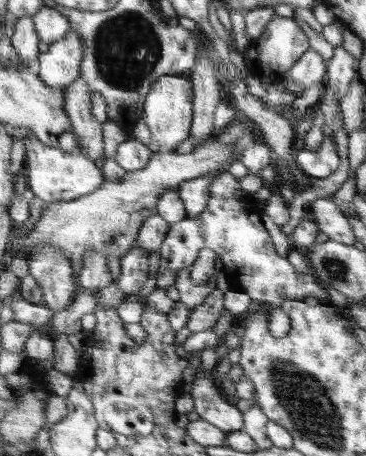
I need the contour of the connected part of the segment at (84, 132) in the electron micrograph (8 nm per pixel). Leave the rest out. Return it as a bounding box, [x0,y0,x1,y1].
[63,78,103,162]

